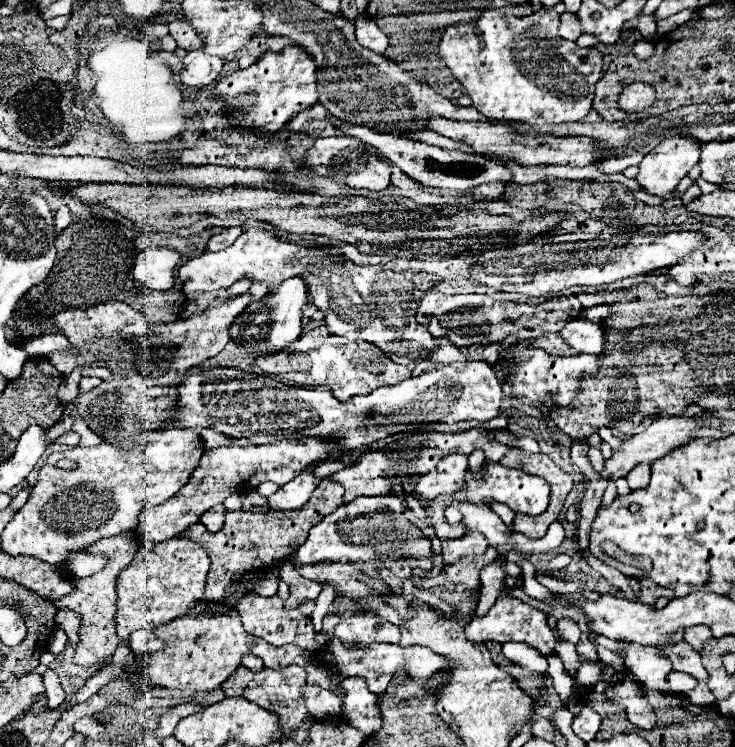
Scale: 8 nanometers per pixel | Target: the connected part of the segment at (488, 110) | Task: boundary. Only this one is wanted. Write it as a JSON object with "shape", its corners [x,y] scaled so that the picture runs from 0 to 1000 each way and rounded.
{"shape":[[[684,11],[657,13],[649,29],[608,35],[597,54],[597,75],[614,91],[616,102],[641,129],[644,142],[663,158],[701,161],[717,166],[763,166],[785,163],[804,147],[810,112],[818,104],[820,72],[812,64],[788,64],[761,48],[761,19],[736,11],[722,21],[687,21]]]}

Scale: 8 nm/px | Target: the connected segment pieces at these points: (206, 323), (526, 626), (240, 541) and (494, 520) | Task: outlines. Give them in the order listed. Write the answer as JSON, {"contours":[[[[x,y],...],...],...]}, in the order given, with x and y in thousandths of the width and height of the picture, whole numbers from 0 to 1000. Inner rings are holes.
{"contours":[[[[328,394],[320,399],[301,402],[295,410],[282,412],[273,420],[265,420],[254,428],[238,428],[233,434],[203,436],[203,428],[184,418],[170,404],[146,404],[132,407],[118,415],[88,415],[61,428],[61,439],[75,434],[75,439],[94,452],[97,461],[107,466],[107,474],[75,471],[67,477],[67,485],[83,498],[94,501],[99,493],[129,485],[148,490],[154,501],[140,509],[124,525],[107,527],[99,541],[105,541],[105,554],[110,554],[121,573],[140,584],[143,589],[178,600],[178,584],[189,576],[214,576],[219,570],[219,538],[205,538],[211,517],[241,517],[249,511],[249,501],[276,487],[276,482],[295,477],[312,458],[309,439],[341,404],[341,394]],[[189,501],[189,514],[184,503]],[[208,544],[208,546],[205,546]]],[[[684,793],[679,801],[679,806],[673,806],[673,811],[657,825],[652,827],[652,833],[638,833],[633,838],[635,846],[635,857],[641,859],[714,859],[722,862],[733,876],[747,878],[755,873],[755,862],[758,862],[758,851],[752,846],[752,841],[744,835],[744,825],[741,819],[717,811],[714,806],[693,798],[693,793]]],[[[445,637],[431,648],[420,672],[410,683],[309,685],[306,701],[298,712],[284,712],[273,699],[260,701],[260,707],[254,707],[254,712],[246,712],[244,718],[254,718],[265,723],[284,742],[287,766],[282,771],[279,803],[298,806],[317,814],[317,809],[325,806],[331,798],[320,798],[320,803],[314,803],[314,798],[309,798],[309,782],[314,782],[314,776],[320,776],[325,766],[352,766],[352,768],[369,766],[374,758],[380,758],[377,752],[390,750],[396,739],[407,728],[412,728],[412,723],[419,718],[420,707],[429,704],[439,691],[445,691],[445,685],[461,680],[461,675],[467,675],[467,651]]],[[[614,669],[611,677],[619,677],[627,688],[630,688],[630,704],[635,712],[654,712],[665,731],[679,736],[679,742],[690,744],[693,739],[712,739],[712,742],[733,742],[733,739],[747,739],[752,734],[758,734],[769,715],[766,715],[766,701],[763,699],[752,699],[744,710],[744,715],[739,720],[717,720],[709,712],[693,712],[690,704],[684,701],[684,696],[663,677],[652,677],[652,675],[641,675],[641,672],[624,672],[624,669]]]]}

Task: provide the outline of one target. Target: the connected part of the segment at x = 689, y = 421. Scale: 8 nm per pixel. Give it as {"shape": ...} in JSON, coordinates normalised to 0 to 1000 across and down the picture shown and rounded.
{"shape":[[[956,546],[937,549],[937,552],[929,552],[924,557],[897,557],[897,560],[891,560],[872,581],[864,581],[864,584],[853,586],[842,602],[834,602],[834,610],[829,616],[823,616],[823,629],[818,632],[818,637],[839,643],[845,637],[853,637],[856,629],[864,627],[872,618],[886,621],[888,616],[905,610],[907,605],[916,605],[918,600],[935,594],[956,573],[956,565],[965,565],[970,560],[973,557],[967,552],[962,552],[962,549],[956,549]]]}

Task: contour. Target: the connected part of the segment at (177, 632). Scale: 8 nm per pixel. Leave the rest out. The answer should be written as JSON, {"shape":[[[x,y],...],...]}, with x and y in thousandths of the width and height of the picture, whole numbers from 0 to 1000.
{"shape":[[[279,817],[257,819],[254,825],[244,825],[244,830],[233,830],[233,835],[219,835],[219,841],[211,841],[208,846],[224,859],[224,865],[200,884],[184,878],[184,884],[170,892],[170,902],[181,902],[184,897],[197,897],[200,908],[208,916],[230,924],[260,924],[260,926],[290,924],[301,918],[303,910],[309,910],[309,905],[320,900],[320,894],[328,892],[328,884],[336,876],[355,881],[358,892],[369,897],[388,894],[390,889],[407,889],[418,897],[426,916],[434,916],[439,921],[448,921],[453,916],[453,910],[442,905],[437,886],[431,886],[423,873],[412,873],[412,867],[401,867],[399,862],[371,865],[352,857],[350,851],[333,849],[322,822],[309,819],[293,825],[293,819],[279,819]]]}

